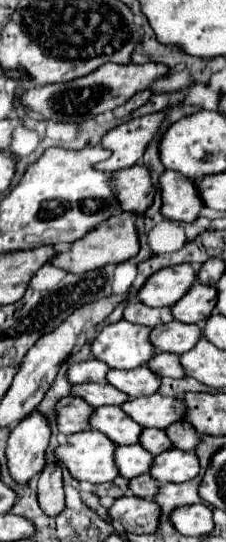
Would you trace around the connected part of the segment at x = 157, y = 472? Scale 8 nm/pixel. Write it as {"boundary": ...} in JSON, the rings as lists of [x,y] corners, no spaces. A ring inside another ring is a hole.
{"boundary":[[[167,449],[161,455],[155,455],[149,475],[157,483],[183,483],[199,473],[199,459],[193,451]]]}

